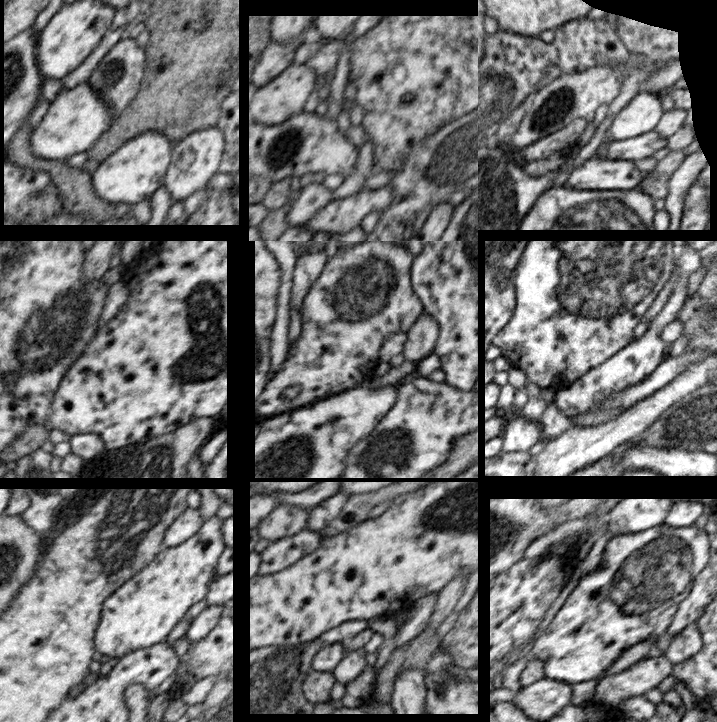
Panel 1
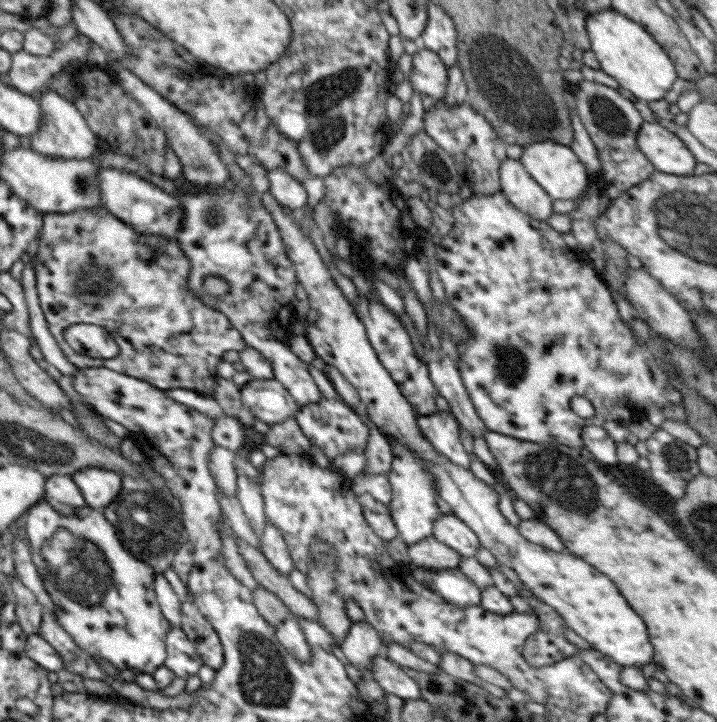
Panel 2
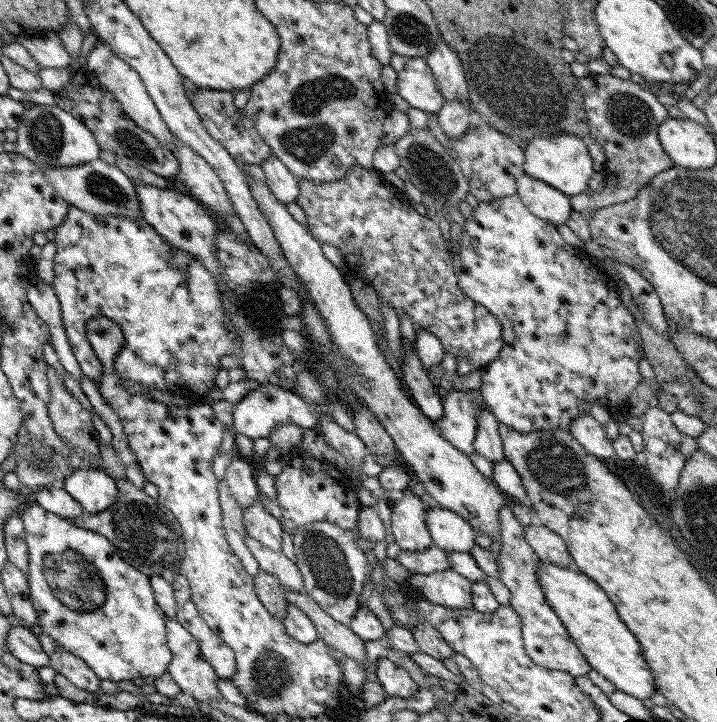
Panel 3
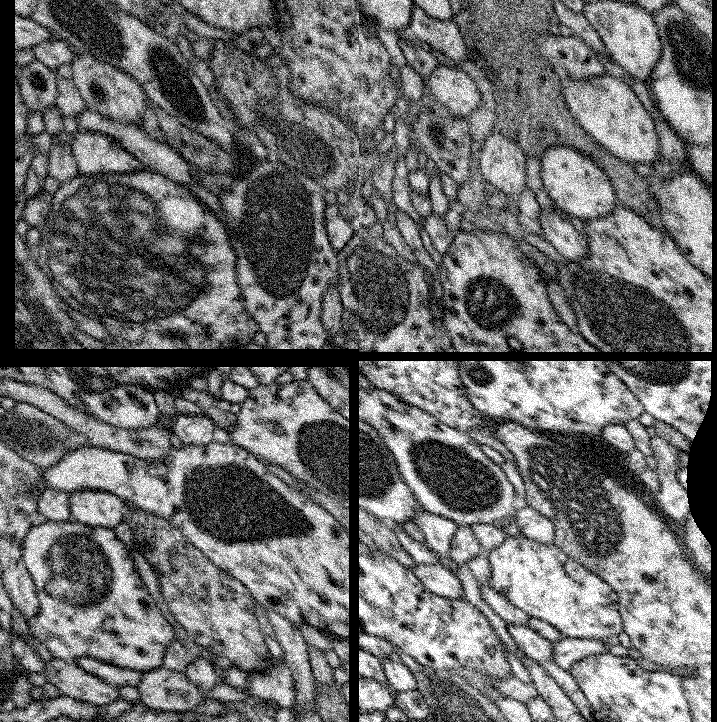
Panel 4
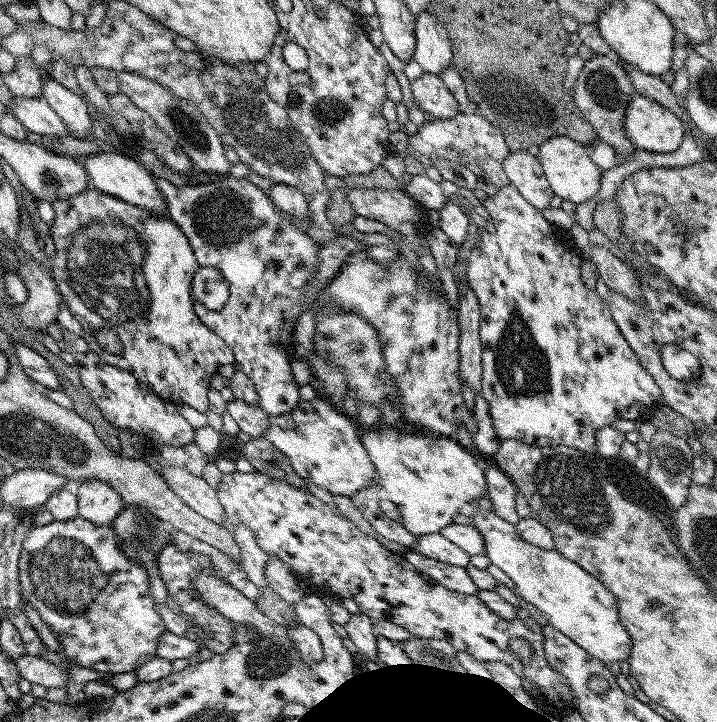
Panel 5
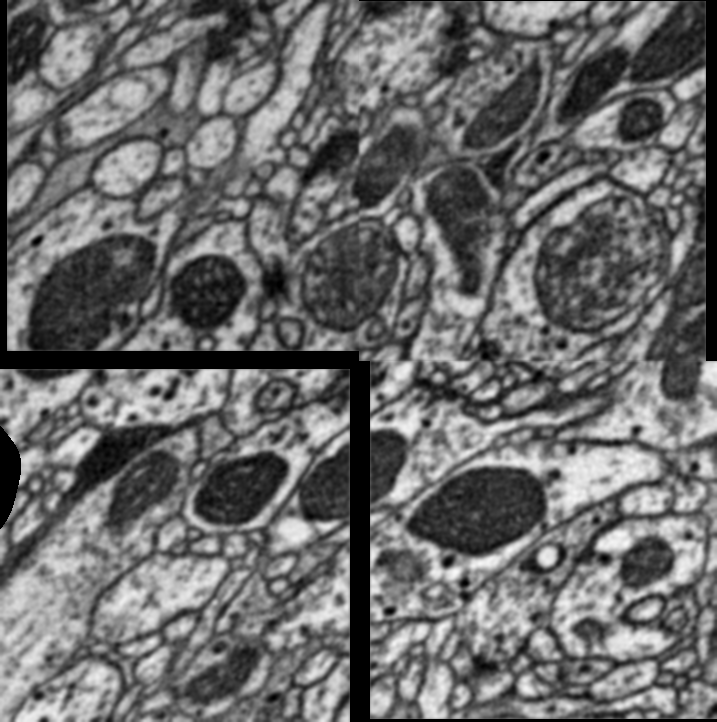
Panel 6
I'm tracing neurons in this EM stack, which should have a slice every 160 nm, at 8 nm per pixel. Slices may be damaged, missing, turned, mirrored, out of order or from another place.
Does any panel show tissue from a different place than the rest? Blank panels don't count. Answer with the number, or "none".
none

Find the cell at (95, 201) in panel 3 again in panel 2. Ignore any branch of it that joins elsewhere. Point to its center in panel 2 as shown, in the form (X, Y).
(65, 187)

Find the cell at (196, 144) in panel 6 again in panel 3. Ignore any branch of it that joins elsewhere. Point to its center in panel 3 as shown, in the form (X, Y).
(545, 202)

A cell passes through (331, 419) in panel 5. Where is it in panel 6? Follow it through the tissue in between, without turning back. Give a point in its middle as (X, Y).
(387, 460)

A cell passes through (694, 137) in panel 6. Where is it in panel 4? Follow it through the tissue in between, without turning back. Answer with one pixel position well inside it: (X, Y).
(40, 87)

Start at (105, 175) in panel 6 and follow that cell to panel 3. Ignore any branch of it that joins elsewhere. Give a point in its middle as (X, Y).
(564, 162)

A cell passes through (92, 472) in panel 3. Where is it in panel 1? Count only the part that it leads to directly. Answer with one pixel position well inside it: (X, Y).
(640, 511)

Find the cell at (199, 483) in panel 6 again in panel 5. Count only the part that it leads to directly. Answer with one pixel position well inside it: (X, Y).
(430, 478)

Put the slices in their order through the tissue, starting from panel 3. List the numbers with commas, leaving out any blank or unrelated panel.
3, 2, 5, 1, 4, 6

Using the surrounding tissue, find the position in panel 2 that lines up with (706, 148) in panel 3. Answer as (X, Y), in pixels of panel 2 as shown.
(692, 156)

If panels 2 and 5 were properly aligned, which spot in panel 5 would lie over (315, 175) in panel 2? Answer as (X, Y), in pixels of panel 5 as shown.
(320, 179)

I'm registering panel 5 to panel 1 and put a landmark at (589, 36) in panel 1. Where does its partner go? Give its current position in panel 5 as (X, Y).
(125, 21)

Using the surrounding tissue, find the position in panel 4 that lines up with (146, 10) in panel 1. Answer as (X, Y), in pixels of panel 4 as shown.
(560, 13)

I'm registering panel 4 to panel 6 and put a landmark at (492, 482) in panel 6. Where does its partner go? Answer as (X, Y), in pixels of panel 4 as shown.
(215, 471)

